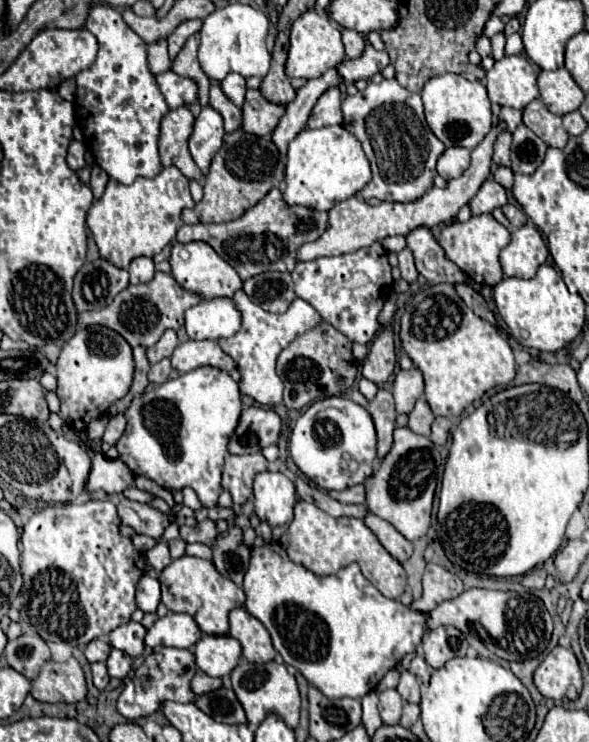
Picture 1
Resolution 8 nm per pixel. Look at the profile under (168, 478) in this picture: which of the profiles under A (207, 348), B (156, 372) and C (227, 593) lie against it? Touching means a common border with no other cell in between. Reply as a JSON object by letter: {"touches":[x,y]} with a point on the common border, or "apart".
{"A":{"touches":[206,365]},"B":{"touches":[159,384]},"C":"apart"}

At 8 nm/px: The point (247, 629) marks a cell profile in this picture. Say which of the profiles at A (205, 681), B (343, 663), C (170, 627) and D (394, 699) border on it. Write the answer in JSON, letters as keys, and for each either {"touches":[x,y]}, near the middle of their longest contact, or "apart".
{"A":"apart","B":{"touches":[264,627]},"C":"apart","D":"apart"}

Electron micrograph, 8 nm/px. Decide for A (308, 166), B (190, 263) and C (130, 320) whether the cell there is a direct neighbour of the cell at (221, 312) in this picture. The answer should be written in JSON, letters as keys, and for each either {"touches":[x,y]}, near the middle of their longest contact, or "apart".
{"A":"apart","B":{"touches":[216,297]},"C":{"touches":[188,308]}}

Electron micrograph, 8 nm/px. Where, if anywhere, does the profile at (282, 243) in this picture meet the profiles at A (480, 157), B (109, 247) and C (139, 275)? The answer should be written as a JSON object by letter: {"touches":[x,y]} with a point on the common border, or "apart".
{"A":{"touches":[317,239]},"B":{"touches":[176,232]},"C":"apart"}

